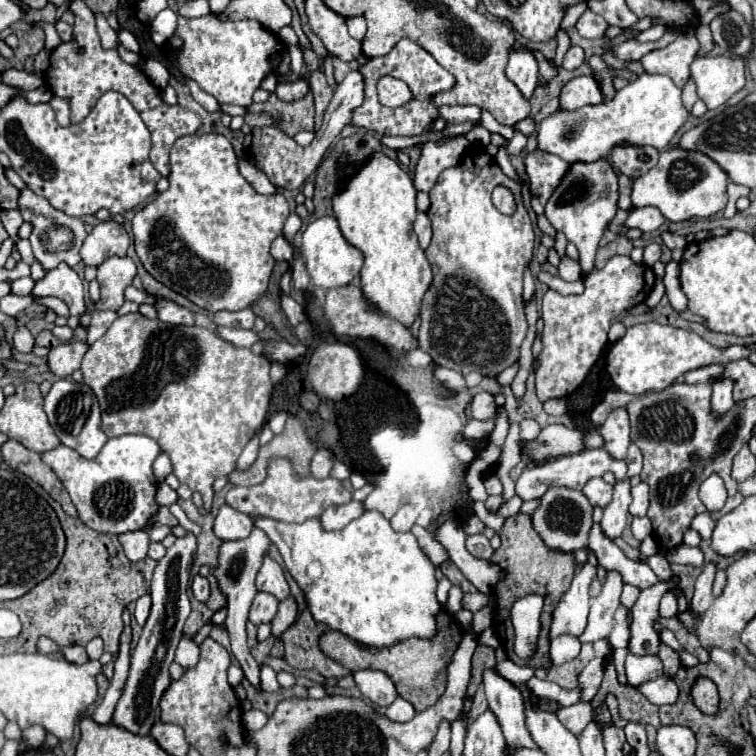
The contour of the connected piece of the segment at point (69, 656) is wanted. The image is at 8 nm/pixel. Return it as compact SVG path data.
M80 645L60 647L58 651L60 651L62 657L64 657L66 661L70 661L70 663L86 663L86 661L88 661L86 651L84 651L84 647L80 647Z

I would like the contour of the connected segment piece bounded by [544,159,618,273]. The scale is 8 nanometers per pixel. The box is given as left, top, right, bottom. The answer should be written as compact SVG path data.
M608 159L596 163L572 163L564 179L546 203L546 217L556 231L562 231L580 251L580 267L584 273L594 269L598 243L618 211L618 175Z

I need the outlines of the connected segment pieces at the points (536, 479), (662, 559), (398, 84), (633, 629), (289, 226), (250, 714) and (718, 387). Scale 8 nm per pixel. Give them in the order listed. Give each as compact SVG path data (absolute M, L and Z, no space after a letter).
M592 449L592 451L582 451L578 455L568 455L562 457L554 463L546 463L534 469L524 471L518 481L516 481L516 495L522 501L530 501L536 499L540 495L544 495L544 491L548 487L570 487L570 489L582 489L586 485L586 481L590 481L592 477L602 477L606 471L612 471L616 481L624 481L626 479L626 463L624 461L616 461L612 459L604 449Z
M655 554L651 556L647 564L652 569L652 571L657 575L659 580L668 580L671 578L670 563L664 555Z
M383 76L377 84L378 98L386 107L400 107L406 105L412 99L412 93L408 85L400 79L392 79L391 76Z
M672 577L672 581L658 581L656 585L644 589L638 597L638 601L631 608L632 623L630 625L630 651L634 655L656 655L660 647L660 637L654 629L654 623L658 621L658 605L662 595L678 585L678 579Z
M290 215L290 217L286 219L286 223L284 223L284 231L282 231L282 233L284 233L288 239L292 239L292 237L298 233L300 225L302 225L300 217L298 217L298 215Z
M250 709L244 713L244 725L248 731L258 731L260 727L264 727L268 721L268 715L258 711L258 709Z
M730 379L714 381L710 405L712 405L714 417L720 417L720 415L724 415L724 411L730 411L730 405L734 405L734 401L732 401L732 381Z

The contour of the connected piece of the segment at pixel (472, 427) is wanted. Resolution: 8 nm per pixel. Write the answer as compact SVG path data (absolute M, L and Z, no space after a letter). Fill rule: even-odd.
M494 417L488 419L488 421L484 421L484 423L472 419L472 421L464 427L462 435L464 435L464 439L484 439L486 435L492 433L492 429L494 429Z

